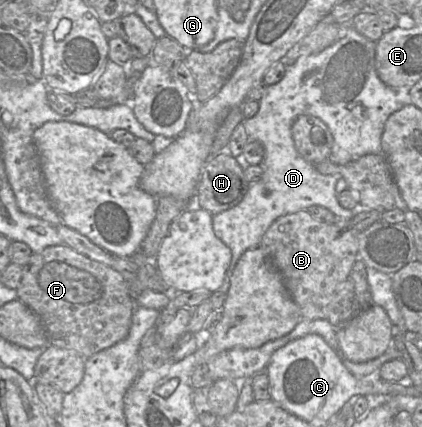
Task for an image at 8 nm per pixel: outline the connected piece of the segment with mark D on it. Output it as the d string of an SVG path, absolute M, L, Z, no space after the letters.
M352 25L347 26L344 36L331 46L316 54L301 55L294 63L287 65L283 78L277 83L268 85L259 100L257 113L243 120L248 139L257 140L263 145L264 157L260 163L263 174L257 182L249 183L247 193L236 206L212 217L215 235L232 253L227 276L232 275L239 258L246 250L260 245L265 232L281 216L307 210L313 205L323 206L337 217L349 219L354 216L352 210L342 207L337 200L335 186L341 178L340 175L324 175L307 162L296 150L291 127L299 115L310 114L319 117L333 136L330 159L339 165L366 154L382 153L381 137L385 122L393 112L403 106L403 103L398 99L397 91L379 78L375 68L375 47L376 42L361 35Z

